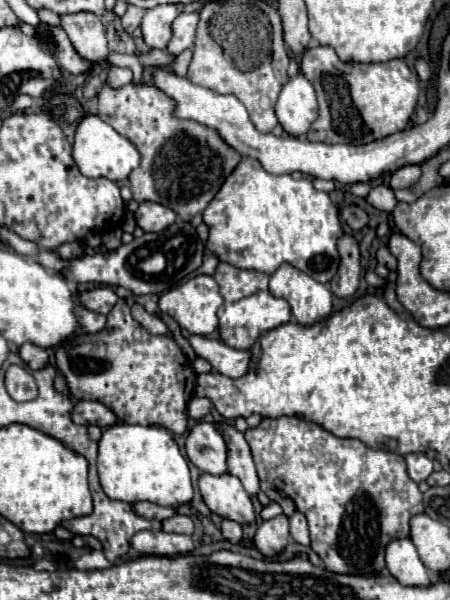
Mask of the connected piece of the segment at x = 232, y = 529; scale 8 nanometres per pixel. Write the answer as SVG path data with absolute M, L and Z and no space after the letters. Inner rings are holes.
M224 520L222 522L222 536L224 540L232 542L232 544L238 544L242 540L242 526L238 522L232 522L232 520Z

